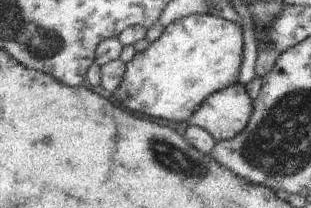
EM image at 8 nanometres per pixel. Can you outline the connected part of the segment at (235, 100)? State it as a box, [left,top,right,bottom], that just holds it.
[188,83,254,142]

